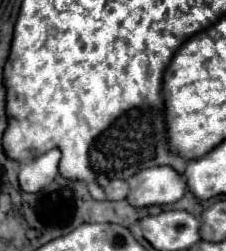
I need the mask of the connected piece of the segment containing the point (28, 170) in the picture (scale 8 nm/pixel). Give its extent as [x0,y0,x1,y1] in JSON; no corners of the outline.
[19,148,61,194]

